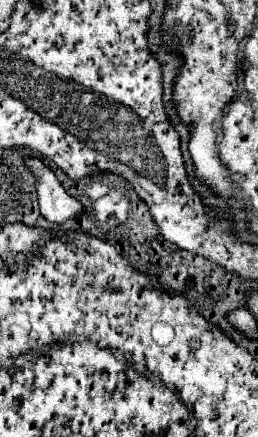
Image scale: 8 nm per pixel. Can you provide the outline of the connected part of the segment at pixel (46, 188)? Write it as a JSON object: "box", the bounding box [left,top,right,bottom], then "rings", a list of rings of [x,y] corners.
{"box":[27,160,85,224],"rings":[[[27,160],[29,170],[37,176],[37,192],[39,192],[39,206],[41,214],[53,222],[53,224],[63,224],[67,220],[75,220],[85,212],[85,206],[69,196],[55,174],[41,162],[41,160]]]}

